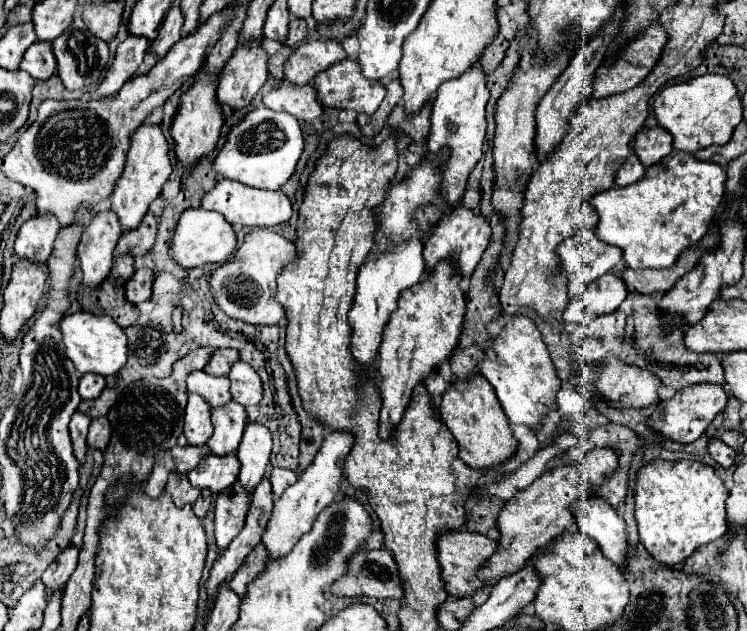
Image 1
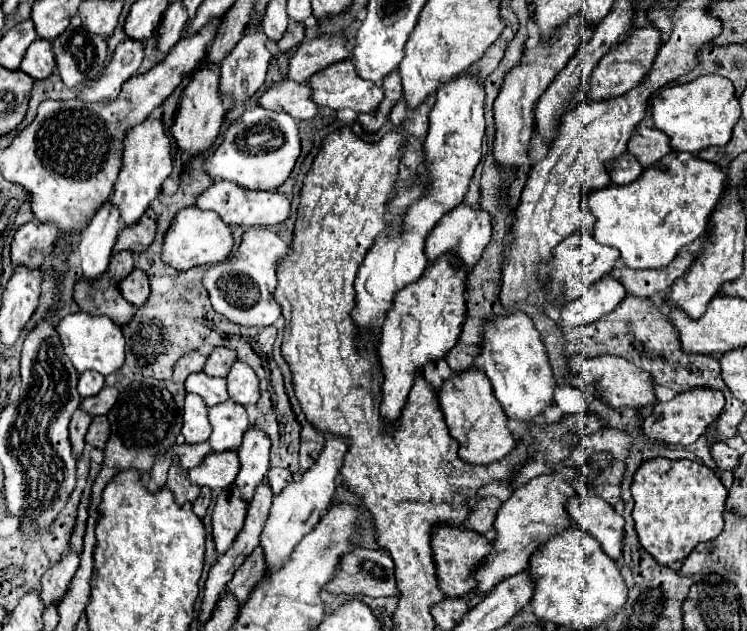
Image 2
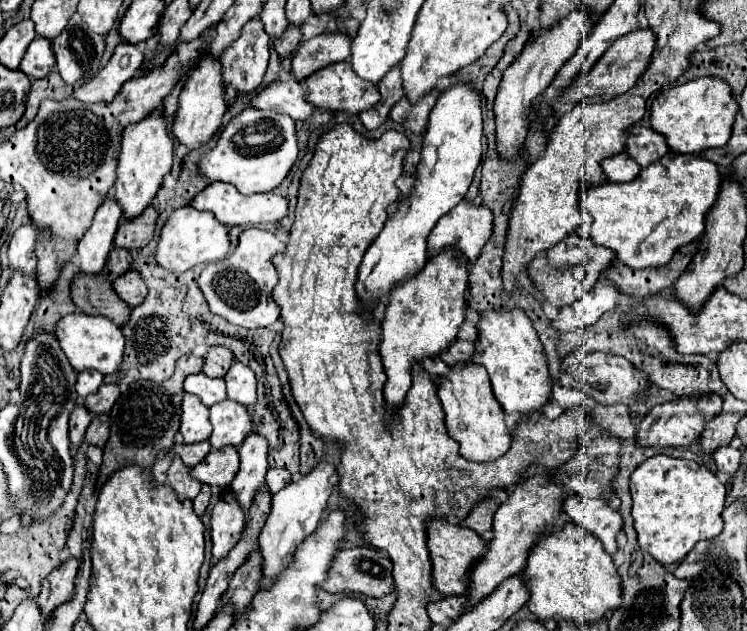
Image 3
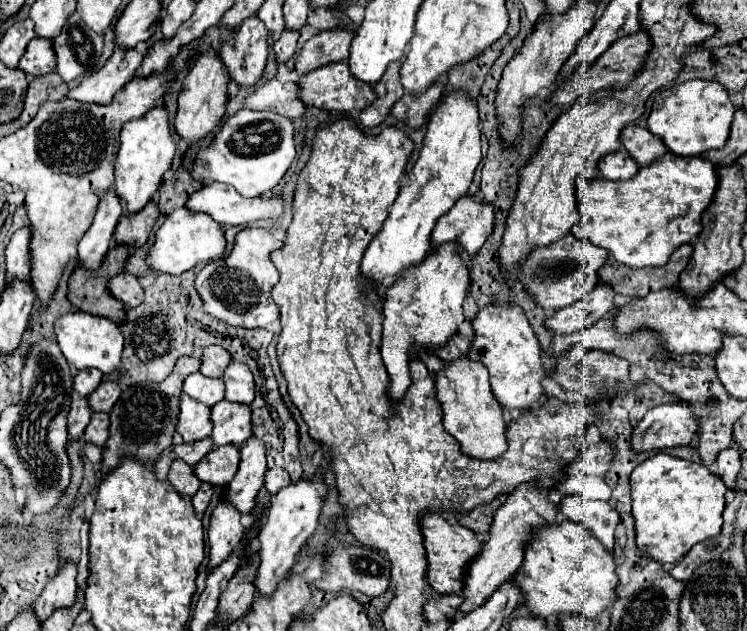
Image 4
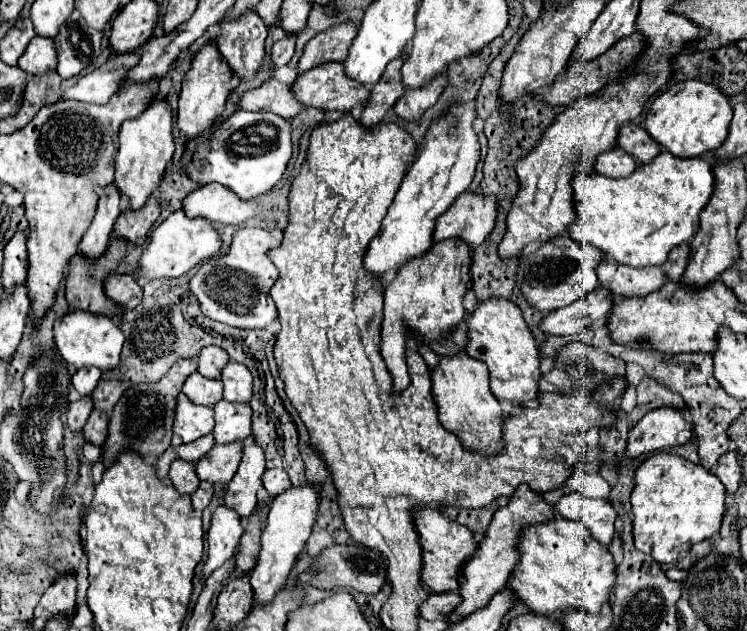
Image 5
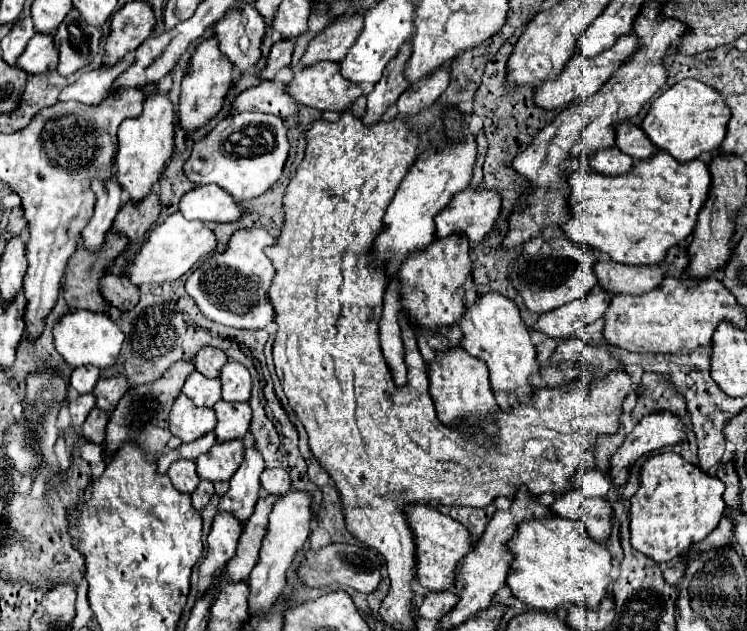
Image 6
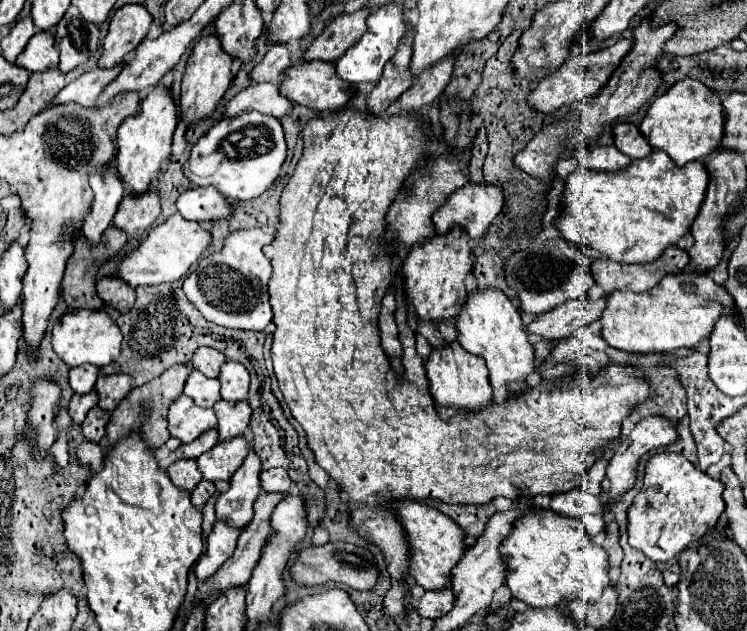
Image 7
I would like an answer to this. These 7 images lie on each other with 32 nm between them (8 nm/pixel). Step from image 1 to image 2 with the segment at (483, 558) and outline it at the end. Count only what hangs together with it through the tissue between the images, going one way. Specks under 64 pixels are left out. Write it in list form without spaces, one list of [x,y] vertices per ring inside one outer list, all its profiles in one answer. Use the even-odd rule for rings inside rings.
[[[438,526],[434,530],[434,556],[438,562],[438,580],[442,592],[446,596],[468,596],[470,592],[476,590],[478,580],[474,578],[474,572],[480,564],[484,564],[486,556],[492,552],[492,542],[486,540],[482,534],[466,530],[466,528],[456,528],[456,526]]]

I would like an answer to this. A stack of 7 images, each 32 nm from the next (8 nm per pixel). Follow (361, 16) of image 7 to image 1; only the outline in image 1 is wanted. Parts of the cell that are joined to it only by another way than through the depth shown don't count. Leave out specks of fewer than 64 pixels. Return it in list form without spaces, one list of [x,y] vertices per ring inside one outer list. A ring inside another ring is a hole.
[[[314,40],[300,44],[284,62],[284,80],[294,86],[310,84],[318,72],[346,58],[346,52],[336,40]]]

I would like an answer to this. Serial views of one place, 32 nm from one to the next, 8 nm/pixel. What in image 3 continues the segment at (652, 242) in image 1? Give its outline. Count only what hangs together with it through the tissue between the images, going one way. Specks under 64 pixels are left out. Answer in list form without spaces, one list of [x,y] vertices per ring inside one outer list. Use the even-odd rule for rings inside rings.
[[[668,152],[658,162],[650,164],[648,168],[642,168],[640,176],[634,178],[630,184],[608,182],[590,190],[586,188],[586,184],[582,184],[582,208],[594,218],[594,222],[592,226],[578,226],[578,234],[592,238],[600,246],[612,248],[618,254],[618,260],[630,268],[662,268],[672,260],[674,252],[680,246],[690,244],[704,234],[706,214],[718,200],[722,180],[724,176],[714,162],[700,156]]]

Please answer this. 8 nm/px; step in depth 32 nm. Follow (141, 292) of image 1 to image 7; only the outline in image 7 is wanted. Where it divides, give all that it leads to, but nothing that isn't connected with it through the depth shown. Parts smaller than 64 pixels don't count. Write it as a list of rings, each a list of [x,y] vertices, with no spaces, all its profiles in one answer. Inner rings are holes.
[[[104,276],[98,282],[96,290],[98,296],[104,300],[104,304],[116,308],[120,314],[130,312],[130,308],[136,302],[136,290],[118,276]]]

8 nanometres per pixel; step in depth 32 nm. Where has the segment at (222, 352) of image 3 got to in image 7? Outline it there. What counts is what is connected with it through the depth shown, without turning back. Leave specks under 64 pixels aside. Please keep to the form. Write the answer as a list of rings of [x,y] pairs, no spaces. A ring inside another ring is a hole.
[[[198,348],[194,352],[192,364],[208,378],[216,378],[220,374],[220,366],[226,362],[226,356],[216,348]]]

